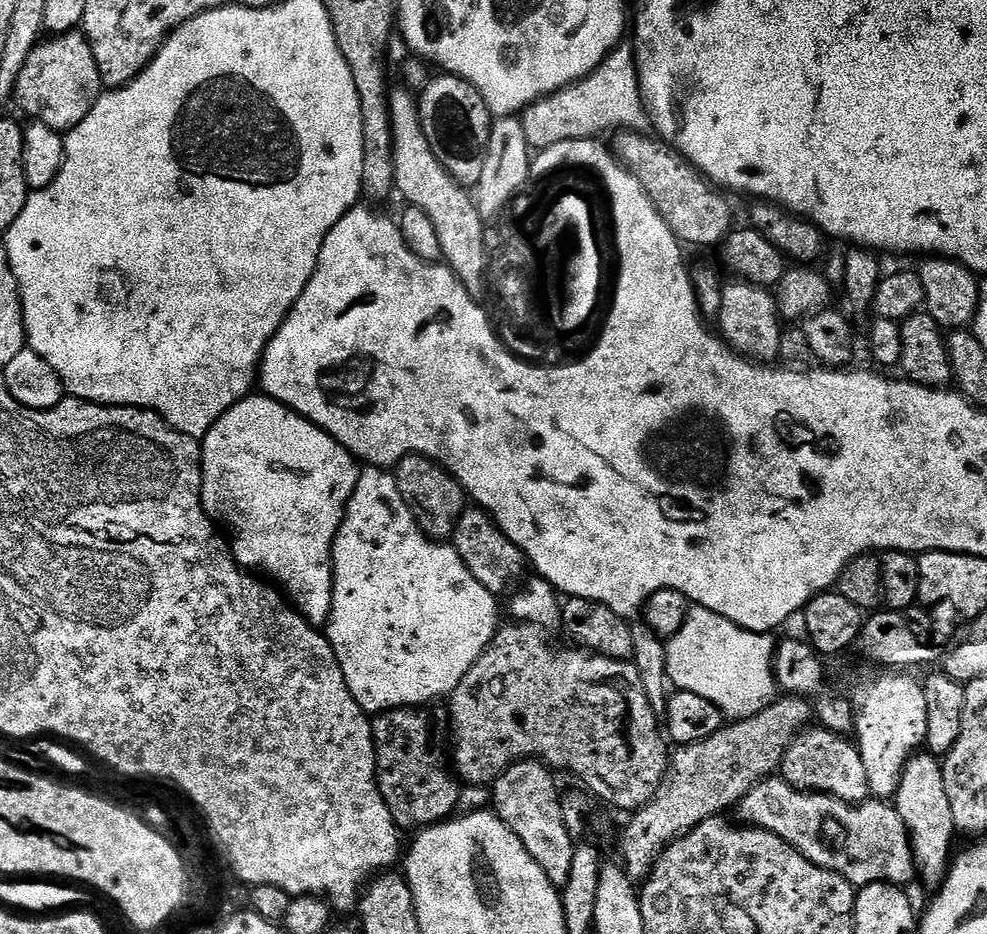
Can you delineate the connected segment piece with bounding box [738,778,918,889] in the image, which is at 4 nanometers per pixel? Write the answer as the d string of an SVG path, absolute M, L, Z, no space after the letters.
M769 778L754 786L750 794L740 799L739 812L745 825L774 833L790 846L797 848L807 860L812 860L818 867L829 868L839 876L845 876L857 889L868 884L908 886L912 879L917 879L908 831L898 810L891 803L872 798L863 804L847 804L833 796L825 796L822 792L805 792L790 786L783 778Z

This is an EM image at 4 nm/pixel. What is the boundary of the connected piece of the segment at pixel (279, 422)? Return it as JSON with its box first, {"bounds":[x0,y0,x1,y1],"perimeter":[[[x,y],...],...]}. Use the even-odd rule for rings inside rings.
{"bounds":[200,394,362,626],"perimeter":[[[249,394],[244,400],[239,400],[230,410],[226,410],[226,414],[222,414],[222,418],[218,418],[218,422],[214,422],[214,426],[210,426],[210,430],[202,437],[200,469],[202,470],[202,502],[206,514],[217,525],[225,524],[232,531],[232,536],[230,535],[232,557],[239,562],[240,567],[279,585],[286,593],[287,599],[309,622],[317,626],[327,625],[332,613],[332,599],[334,598],[332,543],[340,532],[340,524],[344,521],[344,511],[348,508],[350,498],[356,489],[356,483],[360,480],[362,468],[356,457],[348,449],[343,448],[329,432],[323,432],[317,424],[305,420],[286,405],[279,404],[263,394]]]}

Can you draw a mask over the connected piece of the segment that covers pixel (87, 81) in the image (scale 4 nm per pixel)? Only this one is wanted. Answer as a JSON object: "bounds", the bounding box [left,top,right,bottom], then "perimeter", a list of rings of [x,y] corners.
{"bounds":[14,30,101,134],"perimeter":[[[77,30],[41,39],[30,58],[26,58],[22,74],[18,74],[14,104],[17,104],[28,118],[41,120],[54,131],[67,134],[78,127],[86,114],[90,114],[101,95],[100,71],[94,58],[94,50],[90,50],[90,42],[83,31]]]}

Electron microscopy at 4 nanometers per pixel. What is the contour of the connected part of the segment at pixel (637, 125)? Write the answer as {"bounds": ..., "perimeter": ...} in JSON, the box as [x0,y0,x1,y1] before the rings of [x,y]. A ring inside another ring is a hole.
{"bounds":[522,47,649,149],"perimeter":[[[616,47],[592,73],[577,80],[569,88],[543,96],[524,109],[522,121],[530,149],[549,148],[558,142],[600,138],[603,132],[644,132],[649,127],[648,110],[640,93],[636,54],[631,47],[624,47]]]}

